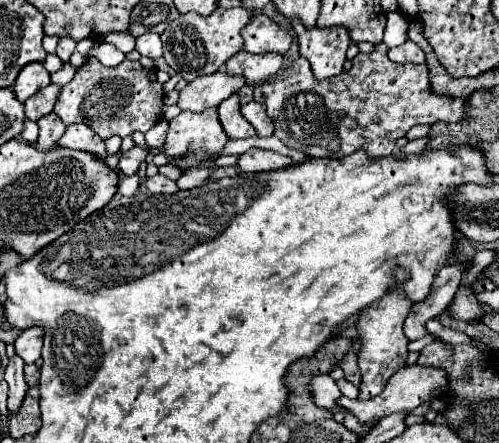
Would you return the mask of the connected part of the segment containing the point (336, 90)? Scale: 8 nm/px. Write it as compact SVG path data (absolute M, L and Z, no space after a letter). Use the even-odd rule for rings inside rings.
M380 43L380 45L376 45L376 49L370 55L358 53L354 57L354 65L348 59L344 63L346 71L338 77L332 77L330 81L314 79L314 75L310 71L310 63L304 57L300 57L288 69L278 73L278 77L274 77L274 81L258 85L254 89L254 101L258 101L266 107L266 113L274 123L274 135L284 145L288 145L296 151L302 151L304 155L310 155L310 157L330 157L330 159L342 159L358 149L366 149L368 155L374 155L374 157L392 155L392 153L396 153L396 141L400 137L404 137L414 125L420 125L420 123L434 125L436 121L462 119L466 101L450 99L444 95L434 95L430 91L426 65L394 63L386 57L386 51L388 51L386 45Z

